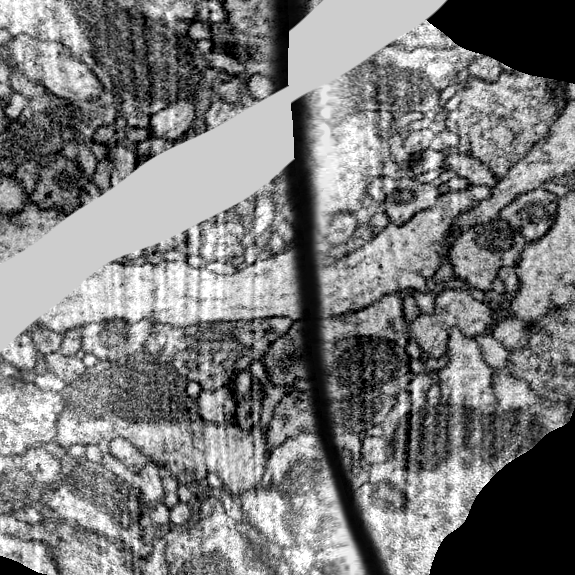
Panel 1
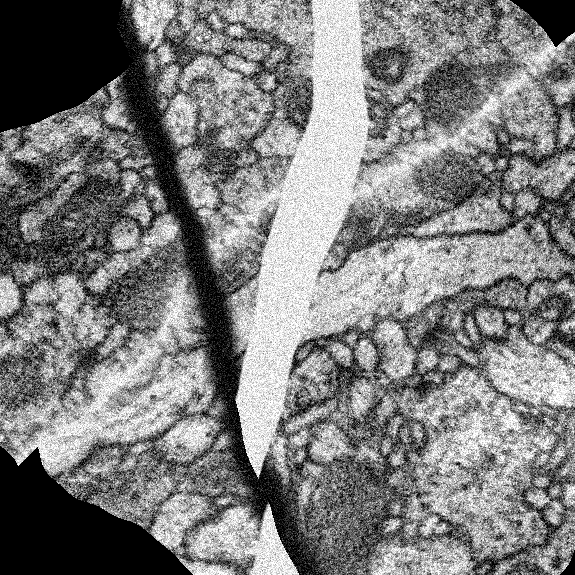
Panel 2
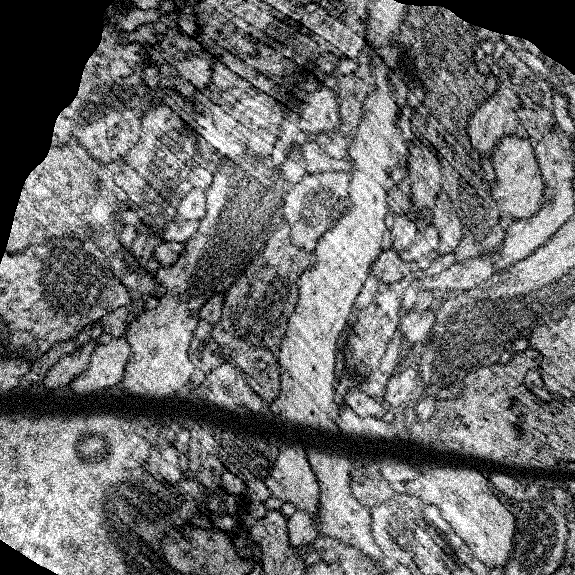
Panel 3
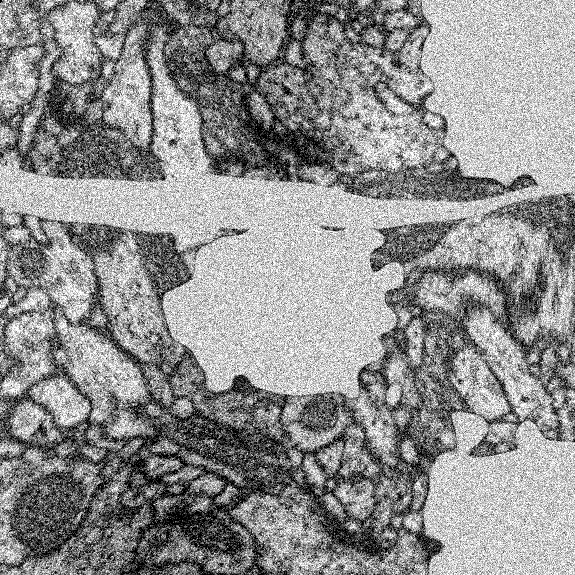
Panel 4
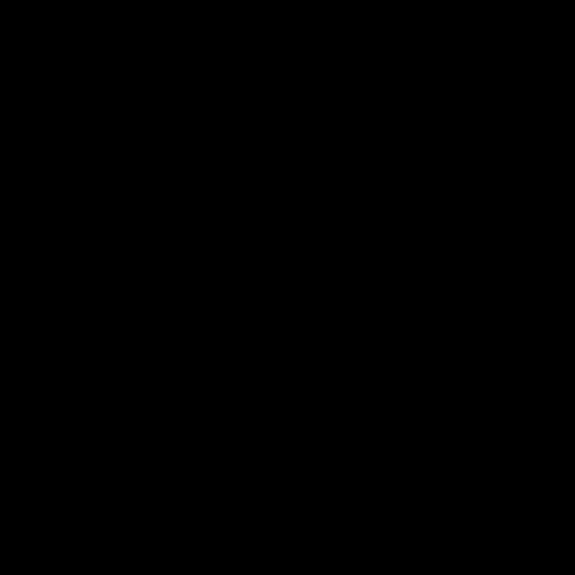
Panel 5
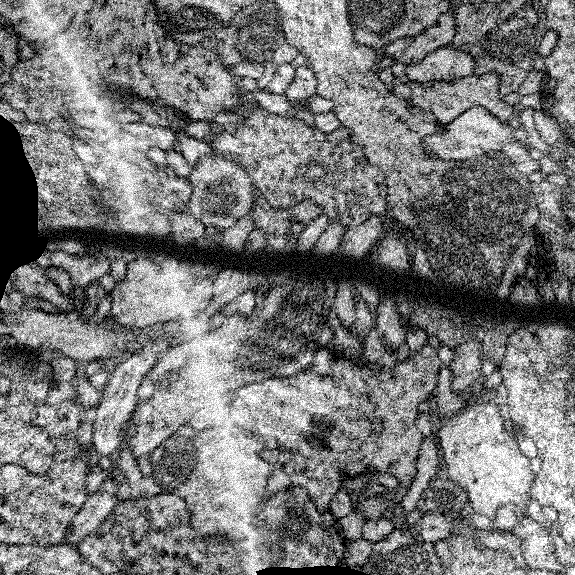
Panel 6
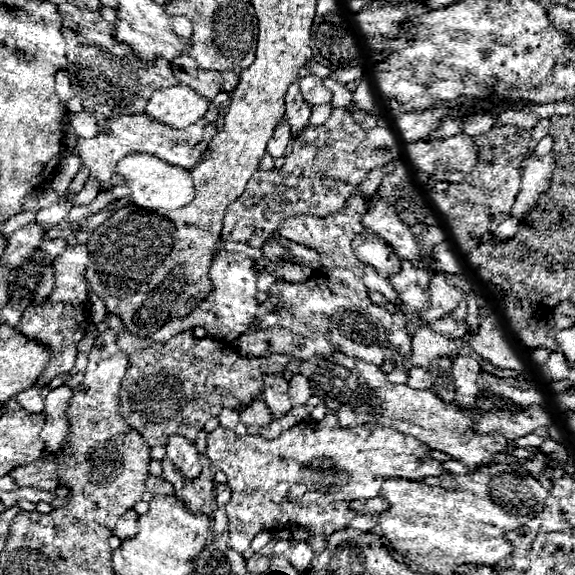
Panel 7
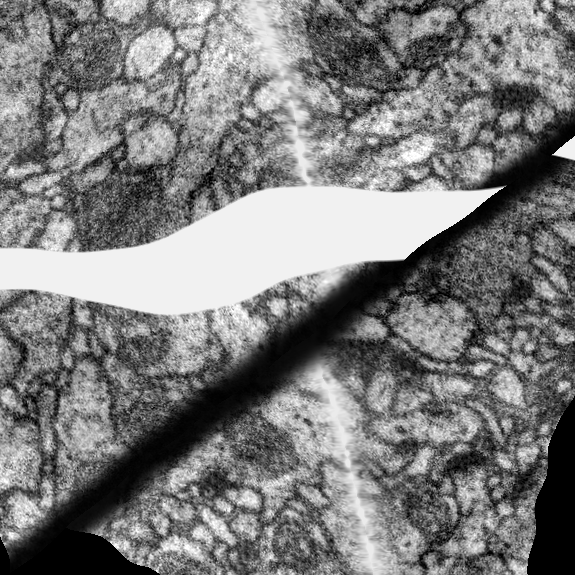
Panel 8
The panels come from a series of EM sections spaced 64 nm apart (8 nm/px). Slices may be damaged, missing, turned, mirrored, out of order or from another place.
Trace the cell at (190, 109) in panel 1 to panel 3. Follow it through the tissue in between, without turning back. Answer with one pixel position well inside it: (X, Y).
(418, 329)

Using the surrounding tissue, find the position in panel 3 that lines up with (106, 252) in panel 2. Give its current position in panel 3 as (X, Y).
(201, 183)

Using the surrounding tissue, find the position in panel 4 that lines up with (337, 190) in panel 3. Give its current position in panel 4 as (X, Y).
(333, 418)

